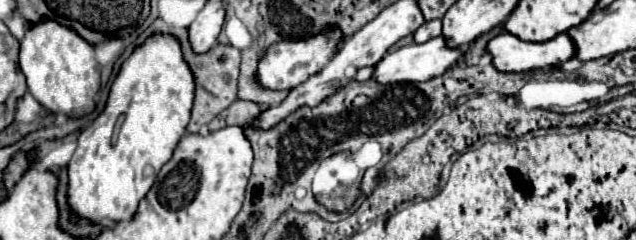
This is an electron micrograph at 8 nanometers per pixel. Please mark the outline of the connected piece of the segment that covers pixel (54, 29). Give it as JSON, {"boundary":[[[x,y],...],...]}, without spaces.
{"boundary":[[[45,19],[41,25],[27,29],[21,41],[19,53],[21,73],[27,79],[29,93],[49,111],[65,113],[67,117],[85,117],[95,109],[95,95],[101,87],[99,63],[93,47],[79,35],[73,35],[69,27],[61,27],[57,21]]]}

